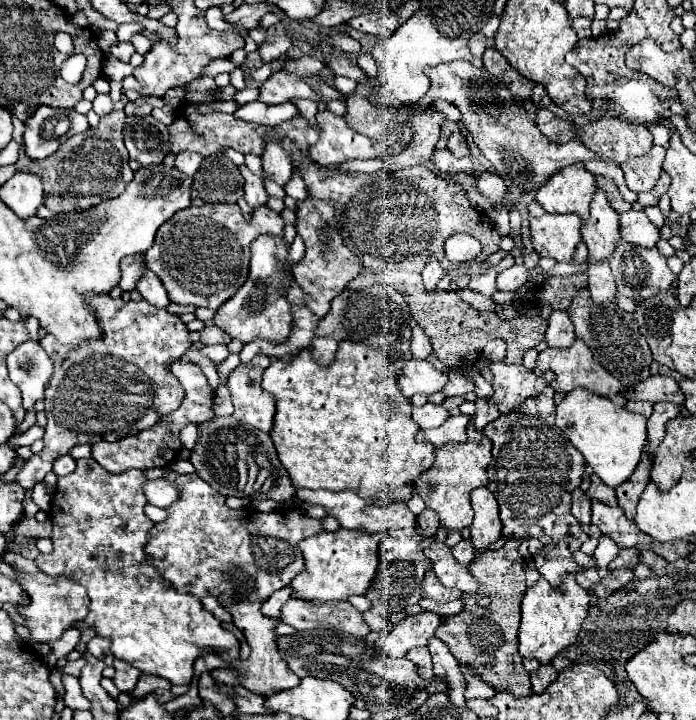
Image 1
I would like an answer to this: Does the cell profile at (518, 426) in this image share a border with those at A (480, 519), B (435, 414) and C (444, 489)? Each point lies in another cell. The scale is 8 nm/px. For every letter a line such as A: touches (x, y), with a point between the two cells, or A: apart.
A: touches (498, 507)
B: apart
C: touches (491, 456)

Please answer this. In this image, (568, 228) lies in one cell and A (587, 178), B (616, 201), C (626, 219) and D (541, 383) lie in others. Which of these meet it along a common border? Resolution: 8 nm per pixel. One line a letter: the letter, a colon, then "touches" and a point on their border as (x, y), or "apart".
A: touches (567, 213)
B: apart
C: apart
D: apart

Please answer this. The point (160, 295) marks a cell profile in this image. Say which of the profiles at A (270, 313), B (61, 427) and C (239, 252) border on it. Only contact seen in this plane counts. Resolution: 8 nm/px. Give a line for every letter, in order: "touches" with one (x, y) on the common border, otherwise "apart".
A: apart
B: touches (152, 304)
C: touches (161, 282)

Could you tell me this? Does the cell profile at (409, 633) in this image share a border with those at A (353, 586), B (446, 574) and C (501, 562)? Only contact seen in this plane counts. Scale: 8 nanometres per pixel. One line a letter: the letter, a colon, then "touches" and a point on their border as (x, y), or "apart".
A: apart
B: apart
C: touches (437, 627)

